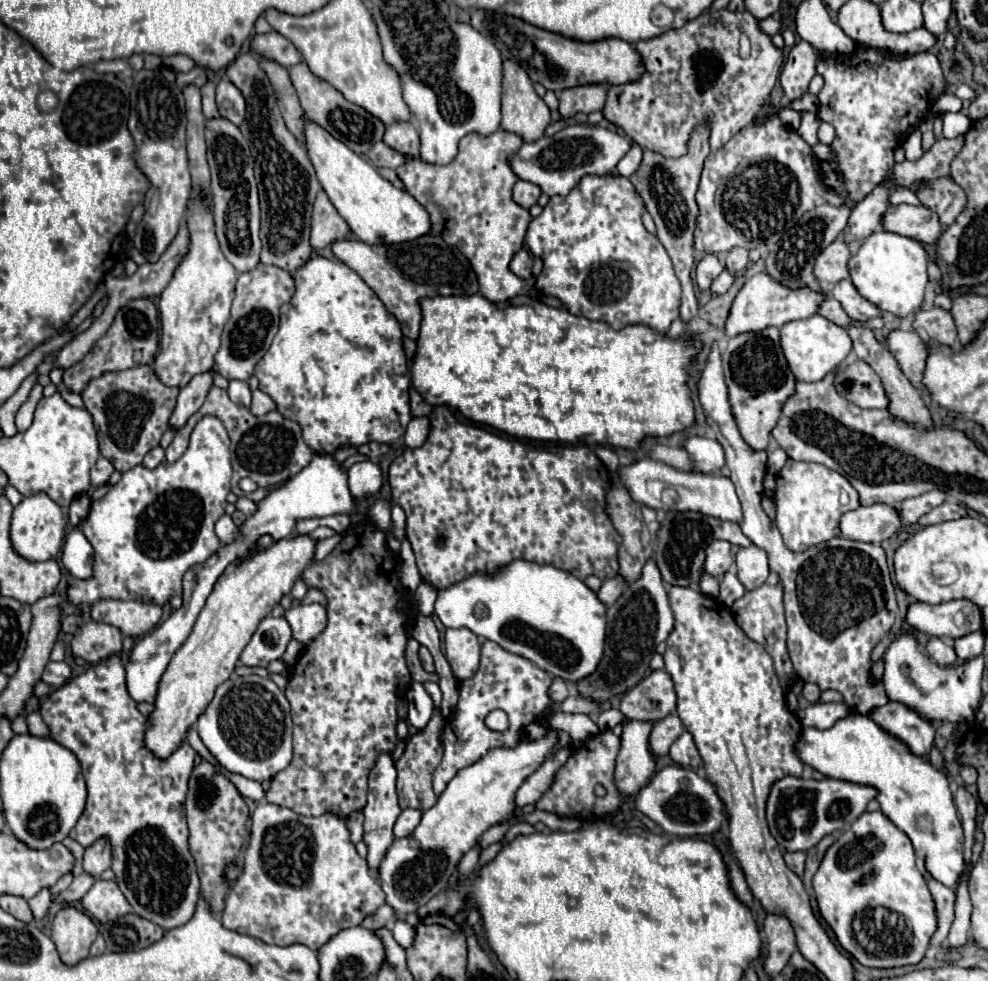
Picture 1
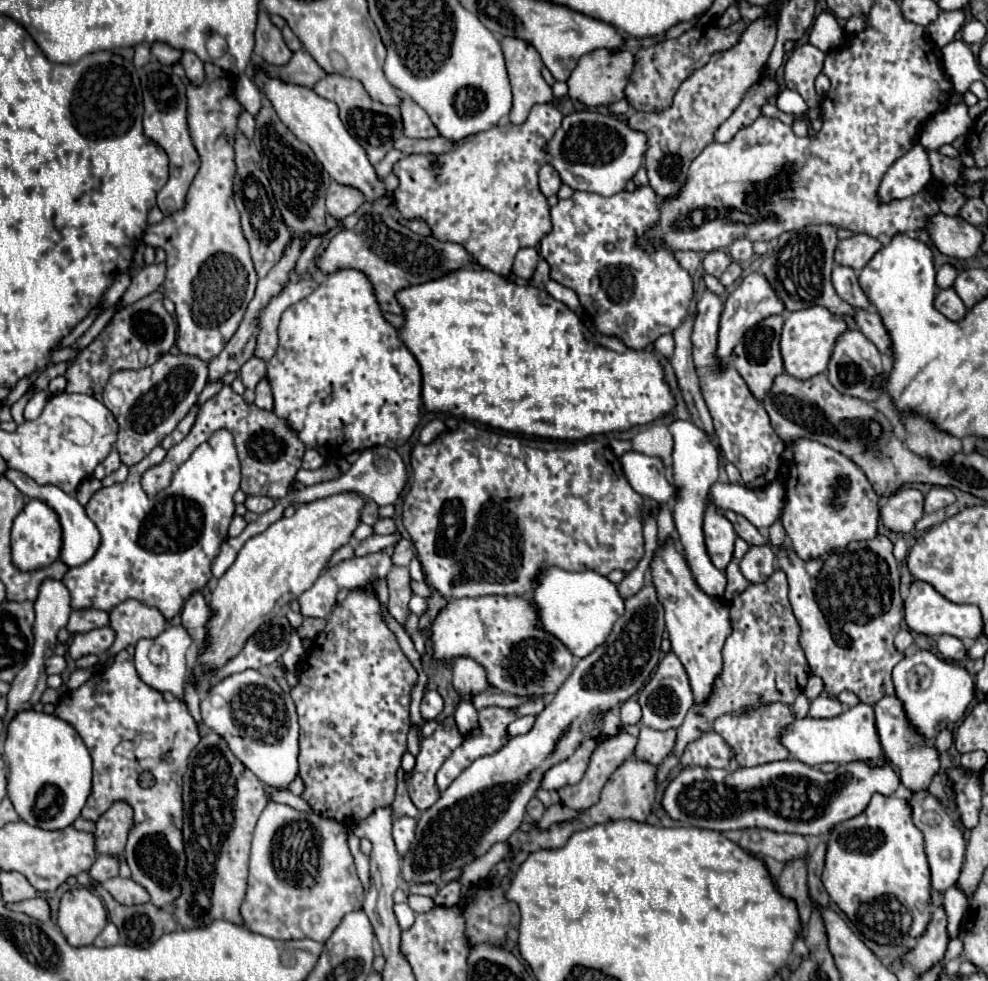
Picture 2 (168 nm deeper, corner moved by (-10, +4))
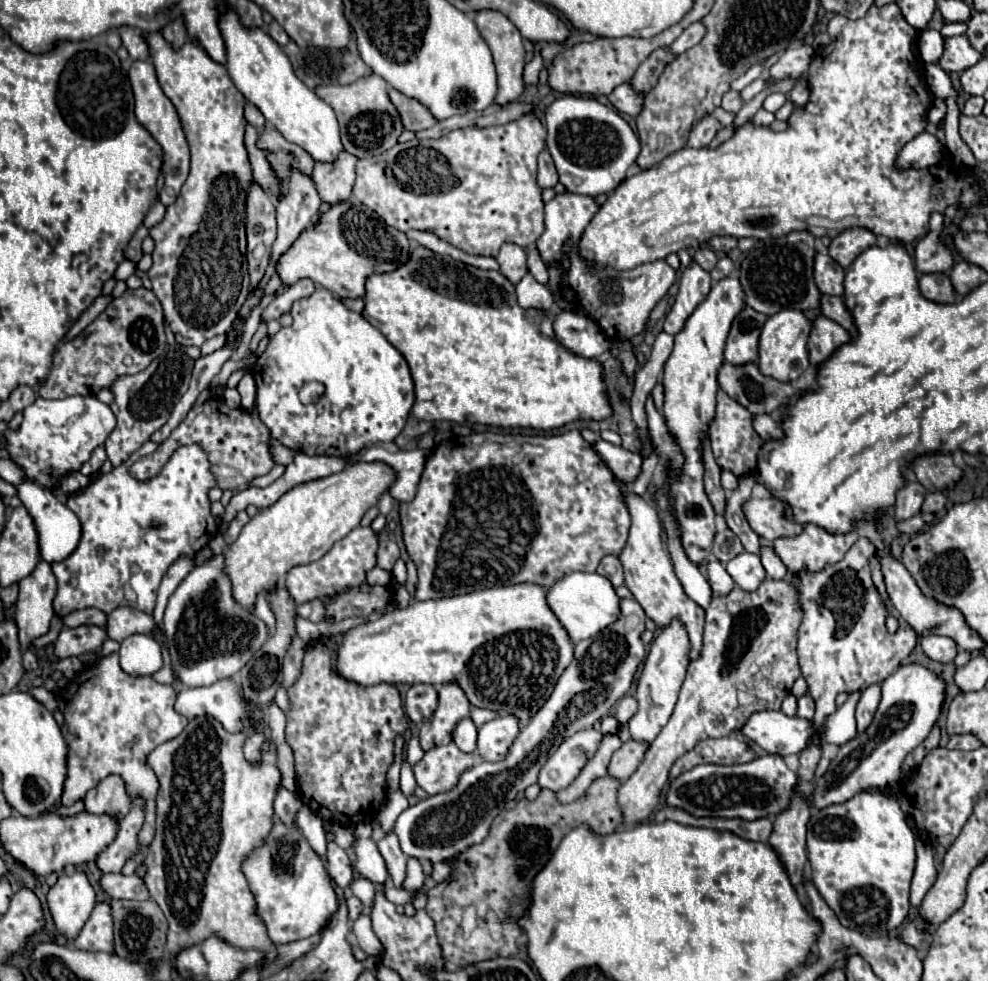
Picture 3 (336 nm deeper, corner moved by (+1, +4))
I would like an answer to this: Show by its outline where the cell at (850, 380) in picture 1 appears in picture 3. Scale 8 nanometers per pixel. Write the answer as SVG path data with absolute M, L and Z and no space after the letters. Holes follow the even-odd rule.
M815 316L811 320L811 332L807 340L811 366L817 368L817 364L821 364L829 352L835 352L841 344L845 344L845 340L849 340L849 332L845 328L825 316Z

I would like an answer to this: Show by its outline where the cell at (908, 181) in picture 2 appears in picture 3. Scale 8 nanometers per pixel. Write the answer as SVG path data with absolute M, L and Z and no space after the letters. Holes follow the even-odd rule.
M931 130L921 132L899 152L899 168L927 168L943 160L943 144Z

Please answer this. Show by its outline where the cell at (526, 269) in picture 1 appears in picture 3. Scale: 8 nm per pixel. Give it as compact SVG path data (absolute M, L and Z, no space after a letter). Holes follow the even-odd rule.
M503 244L501 252L497 256L497 262L501 266L501 274L507 276L513 284L517 284L527 274L527 254L517 244Z

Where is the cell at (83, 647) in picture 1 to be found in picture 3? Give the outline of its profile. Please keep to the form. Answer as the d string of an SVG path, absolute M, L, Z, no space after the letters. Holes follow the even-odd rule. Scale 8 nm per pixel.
M79 626L79 628L63 628L53 644L53 652L57 658L79 656L85 652L101 650L107 632L99 626Z

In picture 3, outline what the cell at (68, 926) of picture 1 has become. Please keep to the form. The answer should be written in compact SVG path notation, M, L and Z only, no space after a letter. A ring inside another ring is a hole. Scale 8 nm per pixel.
M73 870L71 874L59 874L55 886L47 894L47 906L55 920L55 926L67 938L75 938L83 928L89 912L95 904L95 890L85 872Z

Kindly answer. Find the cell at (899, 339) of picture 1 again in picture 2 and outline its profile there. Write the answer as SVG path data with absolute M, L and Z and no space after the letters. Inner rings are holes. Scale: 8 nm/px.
M856 308L856 324L860 328L860 332L872 340L876 344L876 348L886 354L886 356L892 356L892 340L890 340L890 334L880 318L880 314L876 310L858 310Z

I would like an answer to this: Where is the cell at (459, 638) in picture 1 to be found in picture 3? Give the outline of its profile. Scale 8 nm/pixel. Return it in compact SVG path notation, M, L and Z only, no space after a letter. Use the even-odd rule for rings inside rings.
M445 684L439 688L439 706L437 712L421 726L419 742L423 750L431 750L435 746L449 744L453 740L453 730L459 720L467 718L471 712L469 700L465 700L465 692L457 684Z

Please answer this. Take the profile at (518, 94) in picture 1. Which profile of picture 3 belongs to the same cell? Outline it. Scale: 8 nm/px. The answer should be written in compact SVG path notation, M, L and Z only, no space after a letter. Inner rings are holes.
M479 10L475 14L475 24L481 32L481 36L485 38L485 42L491 48L493 54L493 62L497 68L497 76L499 76L499 92L495 102L497 104L509 104L513 100L517 100L523 92L523 66L525 66L525 48L523 48L523 38L519 34L519 30L511 24L511 20L495 10Z

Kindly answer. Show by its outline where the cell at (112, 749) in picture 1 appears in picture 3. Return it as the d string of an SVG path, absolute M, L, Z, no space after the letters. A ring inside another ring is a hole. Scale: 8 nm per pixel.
M117 652L103 656L97 664L83 670L61 692L59 710L65 716L63 738L67 742L67 778L61 802L71 806L83 798L97 780L119 774L127 784L131 798L145 798L145 826L139 832L139 846L145 848L153 840L155 794L159 790L155 772L147 766L147 754L159 744L181 734L187 718L173 710L173 686L163 686L151 676L131 676L121 670Z

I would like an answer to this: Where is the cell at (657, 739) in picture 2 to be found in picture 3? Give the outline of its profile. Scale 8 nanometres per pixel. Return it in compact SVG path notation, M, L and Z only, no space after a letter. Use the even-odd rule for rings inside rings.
M635 740L625 742L611 756L611 762L609 762L609 768L607 768L607 776L615 778L619 782L625 782L637 770L637 764L641 764L641 756L645 754L647 746L649 744L637 744Z

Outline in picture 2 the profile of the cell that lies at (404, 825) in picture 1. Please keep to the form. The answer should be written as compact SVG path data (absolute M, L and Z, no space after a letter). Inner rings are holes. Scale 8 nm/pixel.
M402 816L394 822L394 828L392 828L392 836L394 836L394 842L396 842L396 850L398 854L402 856L404 852L408 852L412 840L414 840L414 832L416 832L416 818L410 818L410 816Z

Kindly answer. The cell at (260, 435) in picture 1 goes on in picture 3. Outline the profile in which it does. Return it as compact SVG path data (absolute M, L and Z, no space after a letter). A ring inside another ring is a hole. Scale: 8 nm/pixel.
M207 400L203 406L191 408L185 420L171 432L171 436L159 446L159 450L151 456L137 460L131 472L133 476L137 476L137 480L147 480L149 476L155 476L163 468L165 460L169 460L175 448L183 444L199 444L207 454L207 460L211 464L211 474L215 476L217 486L221 490L235 492L235 490L247 488L253 476L267 474L275 466L269 454L269 438L271 438L271 432L259 420L257 412L245 412L241 408L229 410L223 400Z

